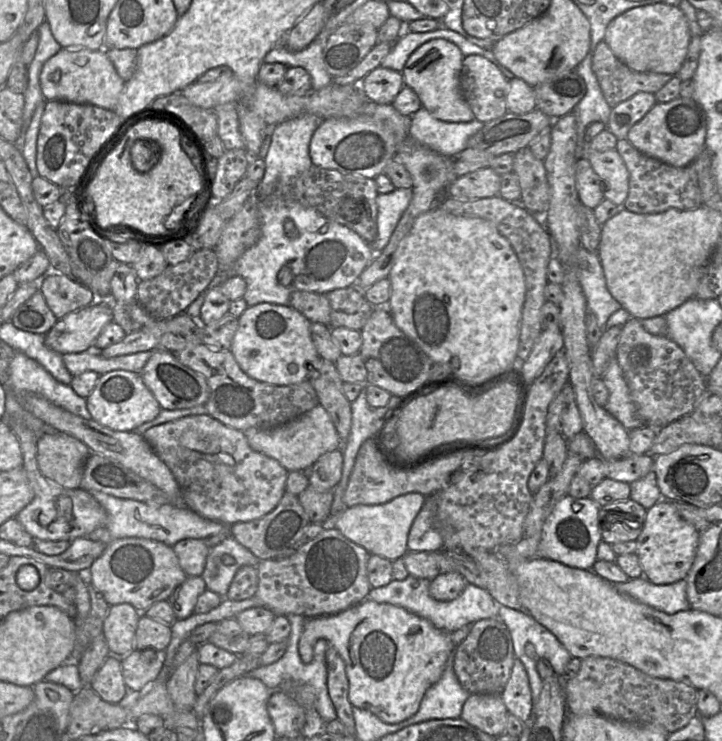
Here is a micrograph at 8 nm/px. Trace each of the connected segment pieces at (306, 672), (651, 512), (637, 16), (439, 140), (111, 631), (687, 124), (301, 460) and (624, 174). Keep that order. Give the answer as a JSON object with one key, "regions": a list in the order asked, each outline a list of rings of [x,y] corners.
{"regions":[[[[288,614],[285,616],[291,623],[291,632],[287,638],[287,649],[285,654],[278,661],[267,666],[260,666],[246,673],[244,676],[261,680],[272,691],[280,689],[289,681],[306,683],[313,686],[316,694],[316,710],[321,716],[322,723],[327,724],[337,718],[335,707],[329,696],[327,687],[327,665],[325,655],[329,642],[325,639],[319,639],[313,647],[314,655],[312,661],[309,663],[303,662],[299,653],[299,640],[307,618],[298,614]]],[[[661,499],[647,510],[642,532],[636,540],[635,554],[643,577],[655,585],[668,585],[686,579],[696,557],[700,534],[681,517],[675,502]]],[[[659,2],[629,9],[615,17],[607,26],[603,41],[634,71],[674,76],[686,58],[691,38],[688,21],[681,9]]],[[[421,107],[411,116],[410,138],[443,156],[452,157],[467,148],[469,138],[483,125],[478,120],[467,123],[440,121]]],[[[129,603],[111,605],[103,623],[103,635],[110,654],[126,656],[135,648],[140,612]]],[[[692,98],[656,103],[628,131],[626,140],[637,150],[673,167],[689,166],[705,149],[706,116]]],[[[320,404],[286,424],[270,429],[252,427],[244,433],[256,451],[275,459],[289,472],[303,471],[314,465],[325,453],[340,449],[340,438],[335,425]]],[[[616,149],[603,152],[584,150],[586,158],[603,185],[604,199],[623,207],[629,191],[629,173]]]]}

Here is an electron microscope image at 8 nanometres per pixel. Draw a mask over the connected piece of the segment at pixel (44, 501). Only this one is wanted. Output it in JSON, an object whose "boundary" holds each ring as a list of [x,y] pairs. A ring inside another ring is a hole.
{"boundary":[[[11,422],[10,428],[20,443],[22,465],[34,491],[33,500],[15,517],[27,532],[35,540],[72,541],[79,537],[88,537],[97,527],[105,526],[106,511],[90,492],[80,487],[67,489],[54,485],[42,475],[37,463],[37,436],[22,422]]]}

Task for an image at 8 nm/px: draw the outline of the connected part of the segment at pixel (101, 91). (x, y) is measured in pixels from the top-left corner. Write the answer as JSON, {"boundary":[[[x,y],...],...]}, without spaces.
{"boundary":[[[62,48],[47,60],[40,74],[40,85],[46,101],[67,101],[75,104],[97,105],[115,110],[126,81],[118,74],[105,49]]]}

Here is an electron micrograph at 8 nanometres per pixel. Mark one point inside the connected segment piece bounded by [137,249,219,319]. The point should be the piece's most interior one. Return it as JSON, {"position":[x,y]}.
{"position":[169,294]}

